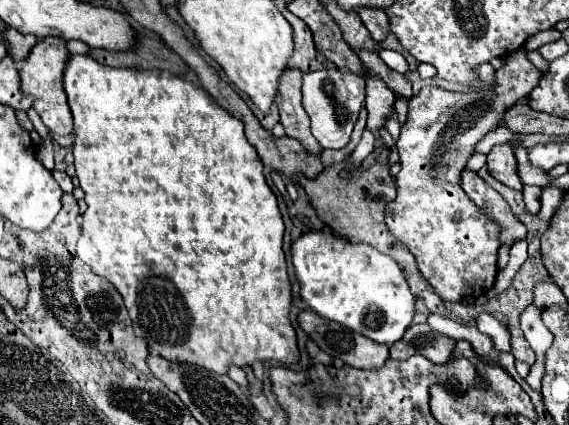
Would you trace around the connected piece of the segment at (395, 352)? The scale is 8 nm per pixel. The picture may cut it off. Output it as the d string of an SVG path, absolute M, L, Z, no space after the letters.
M414 324L404 332L400 342L390 346L390 358L406 360L414 354L422 354L434 364L446 364L452 358L456 340L436 332L424 332L424 324Z

